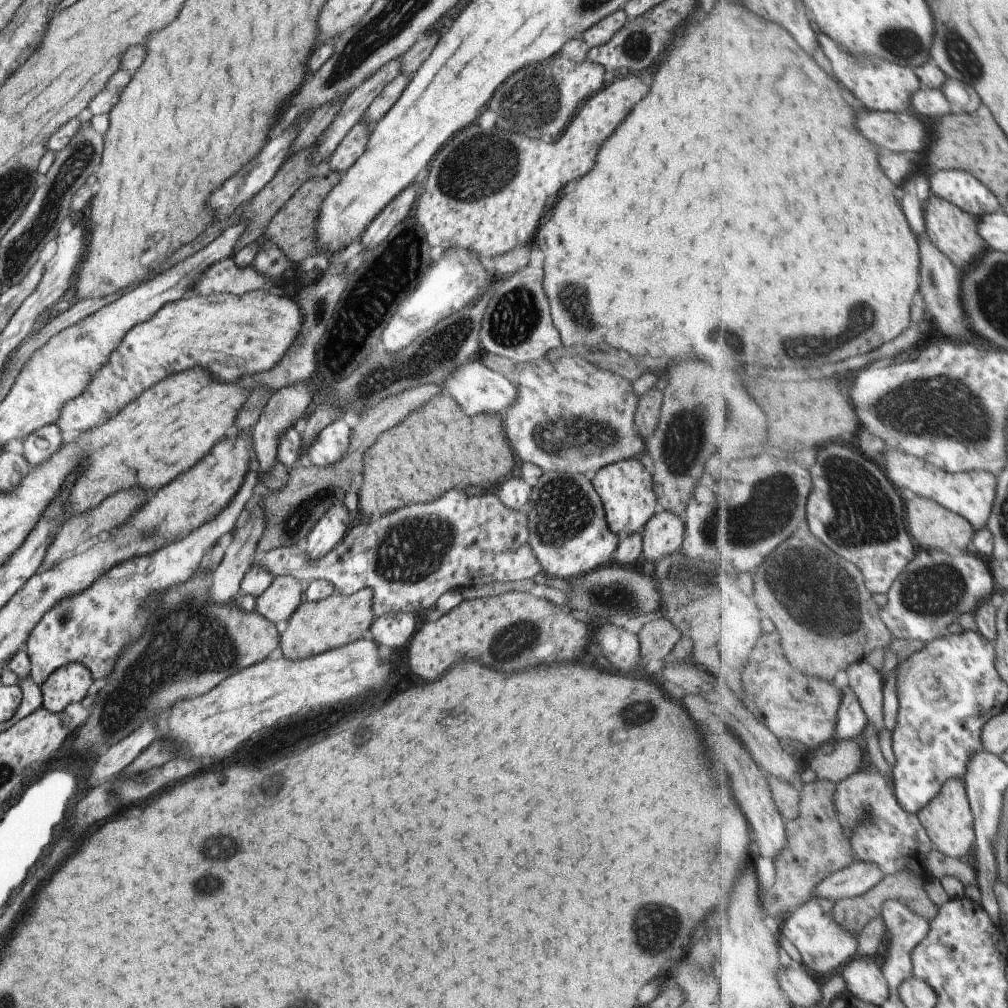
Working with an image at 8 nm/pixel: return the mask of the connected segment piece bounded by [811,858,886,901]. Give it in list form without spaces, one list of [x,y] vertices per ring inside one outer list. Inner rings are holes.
[[[857,858],[847,868],[834,872],[823,880],[811,897],[838,901],[859,896],[877,886],[885,877],[885,872],[877,864]]]

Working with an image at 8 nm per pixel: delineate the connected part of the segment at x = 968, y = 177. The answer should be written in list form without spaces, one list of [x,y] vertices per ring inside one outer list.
[[[941,170],[934,171],[929,177],[933,195],[960,206],[969,214],[982,217],[999,210],[1001,202],[997,195],[970,172]]]

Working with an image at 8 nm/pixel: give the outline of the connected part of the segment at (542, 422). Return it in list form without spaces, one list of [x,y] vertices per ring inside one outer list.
[[[486,354],[481,362],[516,386],[516,400],[502,413],[499,422],[510,448],[521,460],[531,458],[529,446],[537,442],[537,452],[547,454],[543,462],[537,462],[541,471],[579,473],[591,480],[601,467],[623,459],[639,458],[645,452],[645,440],[635,430],[633,422],[639,396],[633,392],[629,380],[593,368],[579,355],[560,356],[553,363],[544,355],[519,363]]]

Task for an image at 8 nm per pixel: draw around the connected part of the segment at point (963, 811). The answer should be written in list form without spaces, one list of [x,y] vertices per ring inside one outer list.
[[[951,778],[945,782],[941,792],[933,798],[925,808],[918,812],[919,818],[925,827],[935,848],[949,856],[959,859],[967,856],[977,842],[977,830],[972,806],[969,802],[968,791],[961,778]]]

